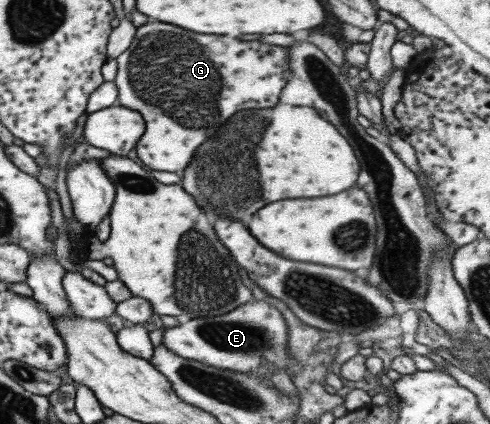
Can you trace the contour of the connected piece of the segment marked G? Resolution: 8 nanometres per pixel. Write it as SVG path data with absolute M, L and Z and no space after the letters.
M147 22L143 26L135 29L135 36L129 44L129 48L125 52L121 52L115 58L116 75L113 79L117 85L116 104L133 109L141 113L143 122L145 123L145 131L139 136L139 140L135 143L135 154L147 168L169 173L183 170L190 162L193 152L207 140L209 134L213 134L213 130L223 124L231 114L235 114L237 110L247 110L247 108L271 108L277 104L277 94L283 88L285 80L287 80L287 66L285 66L285 50L283 48L275 48L275 46L267 46L267 44L259 44L259 42L239 42L235 38L231 38L229 34L193 34L191 30L183 30L183 28L175 28L171 24L161 24L161 22Z

